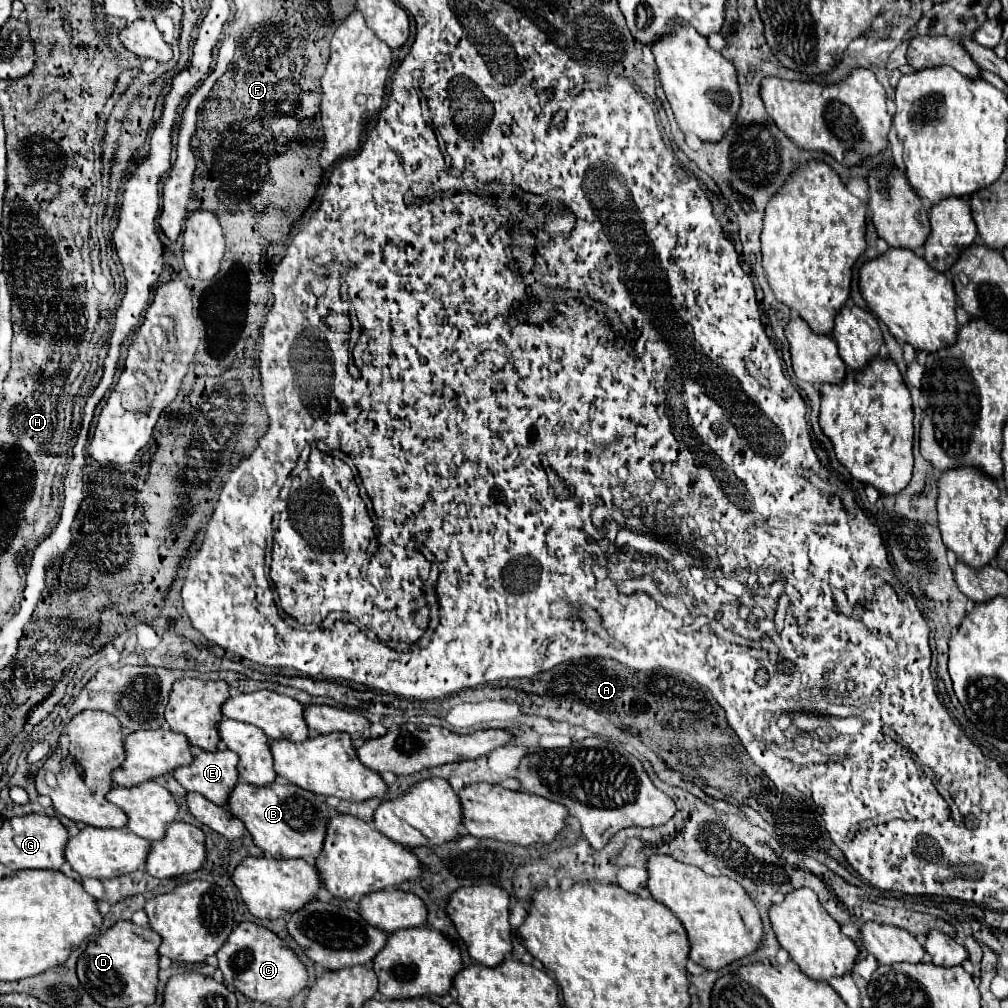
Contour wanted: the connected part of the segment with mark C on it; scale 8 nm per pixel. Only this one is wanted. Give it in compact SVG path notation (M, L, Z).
M243 921L235 925L227 943L217 951L219 969L223 973L225 983L233 985L239 993L243 993L251 1001L271 1003L275 999L285 1001L295 997L307 985L305 965L293 955L285 941L281 941L273 931L255 925L251 921Z

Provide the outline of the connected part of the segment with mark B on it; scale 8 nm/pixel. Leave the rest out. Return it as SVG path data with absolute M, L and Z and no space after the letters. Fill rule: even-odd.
M239 781L227 799L229 811L243 821L253 843L275 859L315 859L321 853L329 821L329 807L323 797L307 793L291 783L269 783L263 787Z

